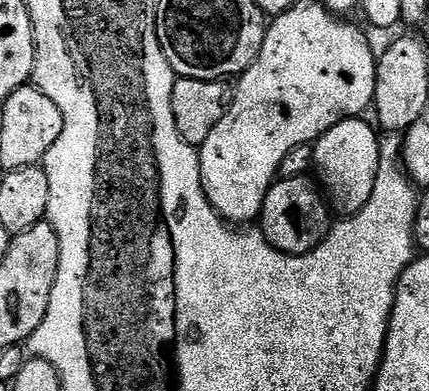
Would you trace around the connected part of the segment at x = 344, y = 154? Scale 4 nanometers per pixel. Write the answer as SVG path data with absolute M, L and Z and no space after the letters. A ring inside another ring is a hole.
M349 117L347 121L336 123L336 127L324 131L324 135L313 144L312 169L315 174L318 172L317 180L335 214L359 213L364 203L372 199L372 187L376 187L380 167L380 133L371 122L370 125L362 117Z

